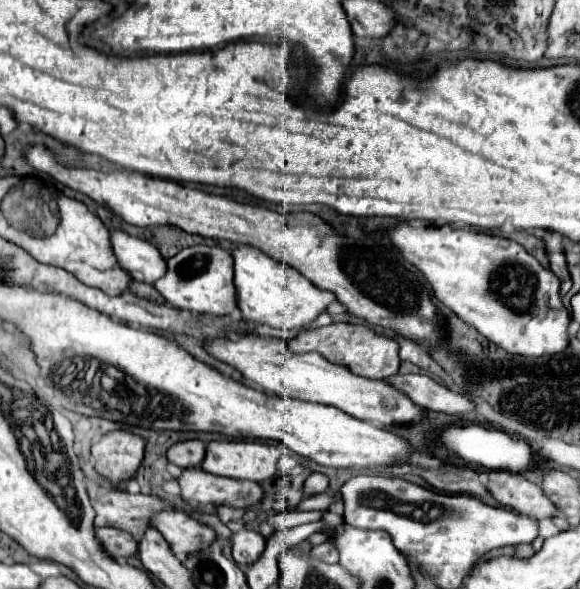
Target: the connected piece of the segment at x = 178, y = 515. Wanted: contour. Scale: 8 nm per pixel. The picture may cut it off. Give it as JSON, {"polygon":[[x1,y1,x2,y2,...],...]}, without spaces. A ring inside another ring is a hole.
{"polygon":[[174,509,156,511,150,517,150,525,162,533,162,537,172,547,174,555,180,559,200,549,206,549,216,539,210,527,198,523,184,511]]}

